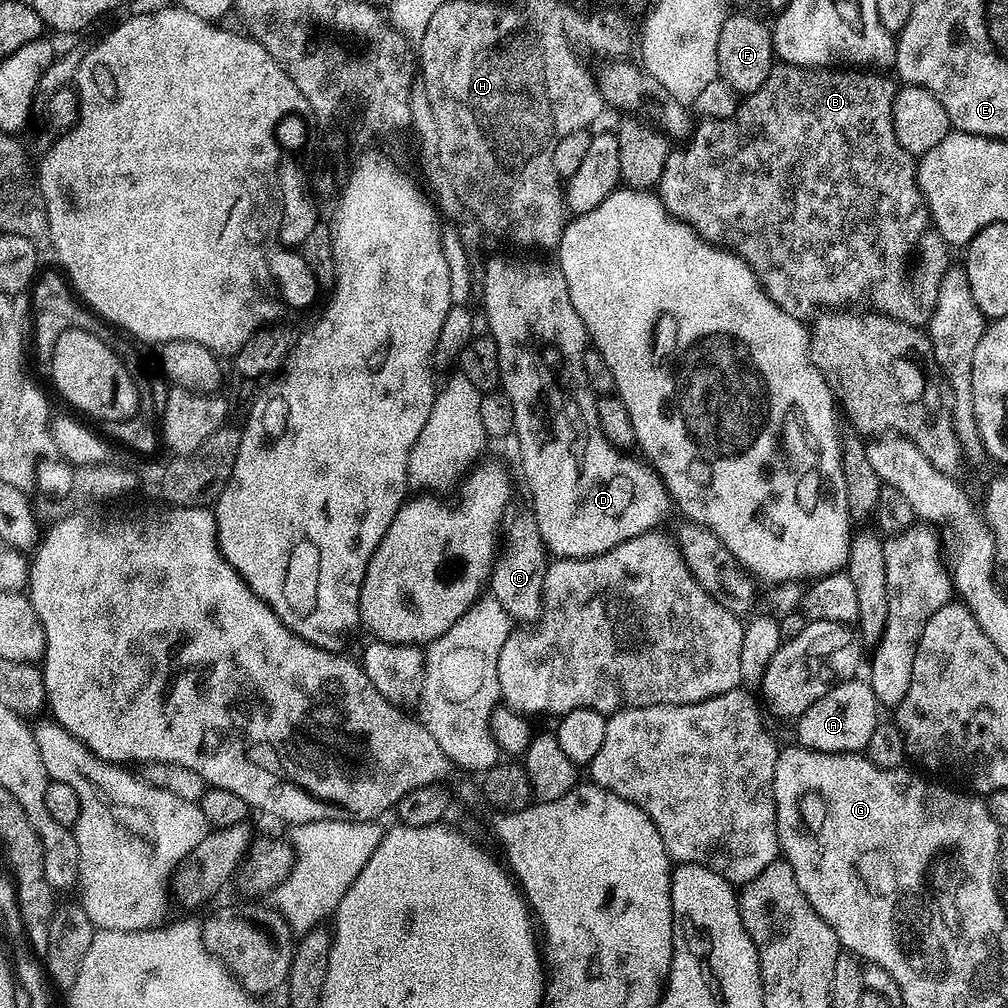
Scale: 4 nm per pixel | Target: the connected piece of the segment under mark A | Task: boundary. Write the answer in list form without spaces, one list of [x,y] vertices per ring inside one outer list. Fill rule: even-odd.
[[[853,678],[843,681],[839,684],[832,685],[826,695],[818,698],[810,710],[806,710],[795,721],[796,736],[799,747],[809,748],[815,752],[855,752],[863,753],[870,742],[870,734],[874,734],[878,721],[881,719],[881,705],[876,702],[876,695],[872,689],[871,683],[867,679]]]

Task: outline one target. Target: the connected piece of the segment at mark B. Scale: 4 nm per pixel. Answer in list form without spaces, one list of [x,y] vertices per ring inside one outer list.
[[[777,63],[756,92],[749,92],[736,105],[736,113],[730,118],[717,120],[701,119],[693,127],[691,136],[684,144],[673,147],[666,158],[658,195],[664,203],[664,211],[676,220],[686,222],[703,240],[715,244],[742,257],[754,270],[764,288],[764,293],[786,314],[807,321],[821,310],[844,310],[849,306],[865,304],[865,309],[881,312],[895,320],[917,326],[927,325],[932,318],[932,309],[940,297],[942,278],[950,267],[949,245],[938,234],[928,204],[916,181],[917,157],[911,156],[898,142],[894,134],[892,107],[898,84],[891,75],[877,74],[872,70],[833,70],[832,68],[803,68],[797,64]]]

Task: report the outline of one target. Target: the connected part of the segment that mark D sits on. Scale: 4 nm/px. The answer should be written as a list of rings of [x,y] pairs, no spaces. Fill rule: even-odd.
[[[516,256],[490,257],[489,260],[486,261],[484,264],[484,316],[486,319],[488,319],[489,329],[487,328],[487,331],[490,333],[494,342],[497,343],[498,360],[500,362],[500,383],[502,385],[502,391],[509,396],[510,402],[513,403],[513,426],[515,428],[514,439],[516,438],[516,444],[518,447],[520,447],[520,468],[522,471],[524,471],[524,484],[526,487],[528,487],[529,498],[532,499],[530,511],[532,515],[536,518],[538,534],[542,538],[545,549],[547,549],[547,551],[551,553],[553,557],[562,560],[585,560],[586,558],[590,558],[591,556],[601,556],[602,554],[606,554],[606,550],[614,550],[614,546],[618,546],[622,542],[626,542],[627,540],[629,540],[630,538],[634,538],[638,534],[646,534],[647,532],[659,529],[661,527],[660,523],[662,523],[663,520],[667,518],[668,511],[673,511],[673,498],[668,492],[668,485],[662,482],[662,478],[659,474],[657,474],[655,468],[653,468],[651,464],[645,462],[643,459],[637,458],[637,460],[635,460],[634,457],[628,456],[632,454],[629,454],[627,451],[614,447],[614,445],[612,445],[612,443],[609,442],[607,438],[605,438],[602,434],[602,430],[600,429],[600,423],[598,422],[598,410],[596,409],[597,394],[592,392],[591,387],[588,384],[586,370],[584,369],[584,354],[590,344],[590,341],[588,339],[588,332],[584,328],[582,318],[578,318],[578,310],[574,310],[574,302],[570,302],[570,290],[566,286],[566,278],[564,277],[564,272],[555,263],[543,264],[543,262],[540,260],[519,260],[519,258]]]

